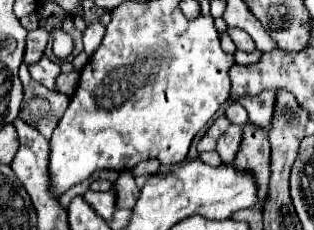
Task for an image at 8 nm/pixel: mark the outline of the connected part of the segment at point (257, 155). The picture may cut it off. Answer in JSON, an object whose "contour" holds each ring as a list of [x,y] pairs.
{"contour":[[[245,124],[241,150],[237,152],[233,166],[237,170],[251,170],[251,174],[259,178],[259,204],[261,206],[267,198],[267,186],[269,186],[269,176],[271,176],[269,158],[271,158],[271,150],[269,150],[267,132],[257,126]]]}

